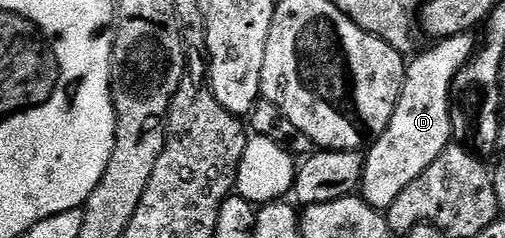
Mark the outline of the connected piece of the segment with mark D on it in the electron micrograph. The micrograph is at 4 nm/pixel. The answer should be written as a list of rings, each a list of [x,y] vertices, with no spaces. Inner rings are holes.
[[[465,34],[441,40],[433,43],[429,52],[411,57],[413,60],[410,60],[404,73],[404,85],[398,98],[398,106],[394,110],[394,118],[390,118],[390,126],[386,126],[382,135],[372,141],[364,157],[364,172],[361,174],[358,192],[371,208],[388,209],[394,198],[398,198],[398,194],[402,194],[402,190],[406,190],[406,186],[410,186],[410,182],[414,182],[414,178],[418,178],[418,174],[422,174],[426,166],[430,166],[430,162],[434,162],[434,158],[438,158],[438,154],[442,154],[442,150],[453,139],[452,106],[456,75],[461,68],[468,65],[468,59],[478,47],[477,37],[476,40],[474,37],[475,35]]]

